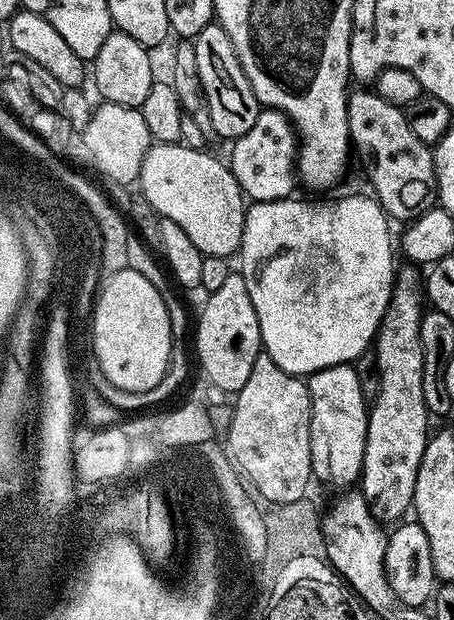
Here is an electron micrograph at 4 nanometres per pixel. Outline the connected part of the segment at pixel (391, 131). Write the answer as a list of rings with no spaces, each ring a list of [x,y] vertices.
[[[355,89],[348,100],[348,128],[353,149],[357,155],[359,152],[366,165],[369,189],[395,223],[409,224],[424,212],[435,209],[438,181],[434,151],[416,136],[416,132],[412,132],[412,124],[403,107],[388,104],[388,100],[374,93],[373,89]]]

